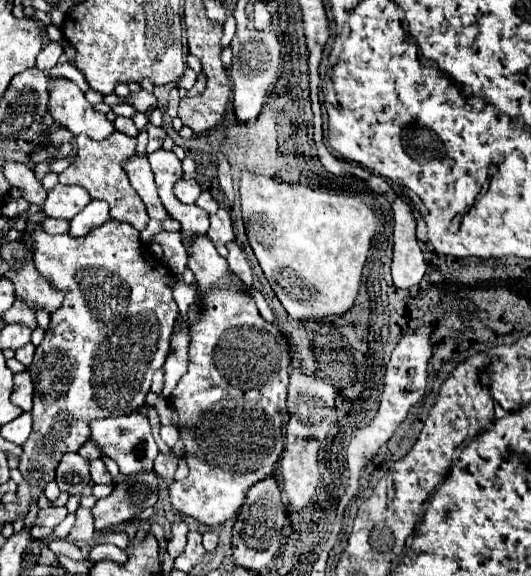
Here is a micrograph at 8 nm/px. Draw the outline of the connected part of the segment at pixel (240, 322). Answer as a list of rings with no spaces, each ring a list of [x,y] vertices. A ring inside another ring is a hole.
[[[197,237],[189,251],[191,255],[187,267],[195,273],[203,311],[201,321],[189,331],[189,369],[171,393],[171,403],[179,415],[179,431],[185,443],[189,477],[183,483],[173,483],[173,487],[169,487],[169,495],[177,513],[215,527],[231,519],[241,509],[247,491],[273,473],[273,467],[283,453],[281,419],[287,411],[285,401],[291,357],[285,337],[275,325],[267,323],[259,315],[253,297],[249,297],[241,287],[229,283],[227,273],[231,269],[215,251],[211,239]]]

